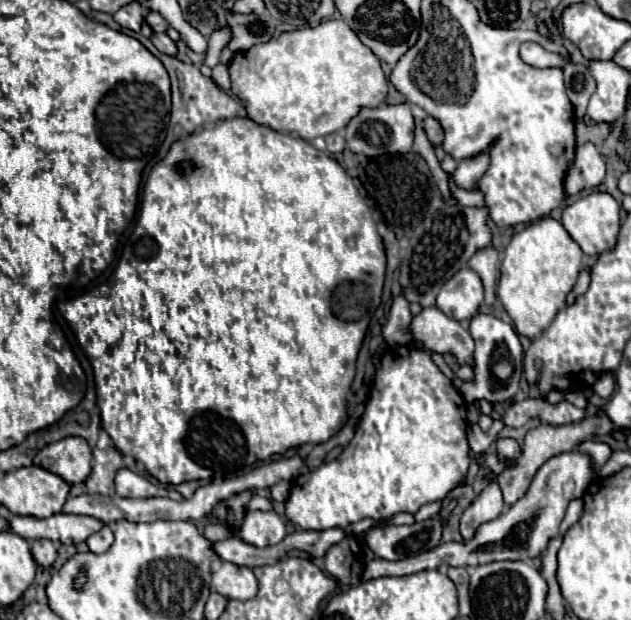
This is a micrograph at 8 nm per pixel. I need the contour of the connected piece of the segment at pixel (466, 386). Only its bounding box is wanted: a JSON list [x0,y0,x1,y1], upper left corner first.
[453,313,523,409]

